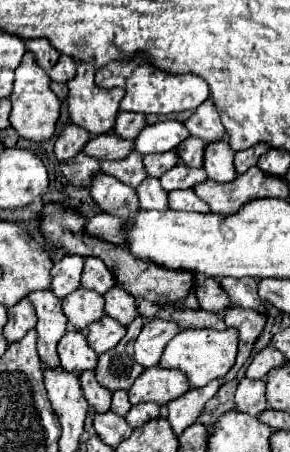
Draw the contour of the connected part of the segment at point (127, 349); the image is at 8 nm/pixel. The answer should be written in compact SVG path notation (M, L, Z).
M138 316L128 326L128 332L120 340L120 344L98 358L96 380L110 392L128 390L134 384L136 376L144 372L144 368L134 360L134 340L140 334L140 330L142 330L142 318Z

